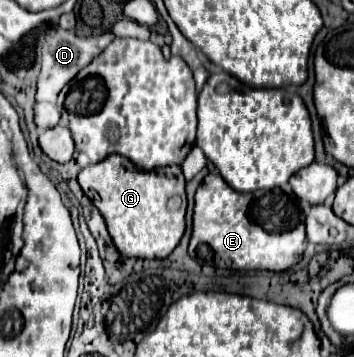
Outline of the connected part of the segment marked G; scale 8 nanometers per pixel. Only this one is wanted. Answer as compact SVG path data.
M112 154L98 164L86 166L78 174L78 184L84 194L92 200L92 204L100 210L106 220L108 232L114 240L114 246L122 256L134 258L166 258L180 242L184 234L184 214L186 214L186 192L184 192L184 176L180 168L178 174L166 176L162 170L144 170L130 162L120 154Z

